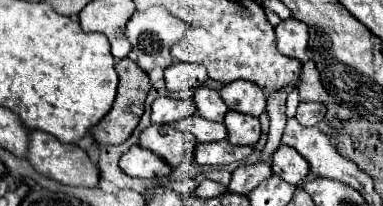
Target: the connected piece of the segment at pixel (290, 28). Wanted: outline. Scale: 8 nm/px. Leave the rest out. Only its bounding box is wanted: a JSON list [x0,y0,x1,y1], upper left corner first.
[275,17,309,61]

